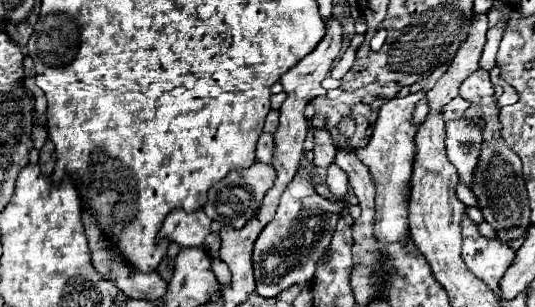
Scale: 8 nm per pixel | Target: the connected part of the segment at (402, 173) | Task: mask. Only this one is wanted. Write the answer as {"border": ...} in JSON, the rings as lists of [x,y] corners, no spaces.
{"border":[[[424,93],[408,95],[404,99],[390,99],[380,107],[378,121],[374,125],[374,133],[370,137],[370,143],[360,149],[352,149],[358,159],[370,167],[370,173],[376,181],[376,227],[374,235],[382,243],[394,243],[404,241],[408,235],[408,211],[406,211],[406,197],[410,187],[410,173],[412,173],[412,161],[414,161],[414,133],[416,125],[412,125],[410,117],[416,107],[416,101],[420,101]]]}

